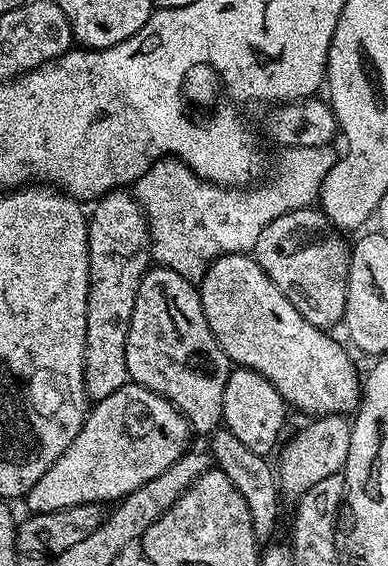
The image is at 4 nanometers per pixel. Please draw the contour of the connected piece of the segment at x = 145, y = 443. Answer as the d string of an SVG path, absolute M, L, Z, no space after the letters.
M135 383L123 385L114 391L114 395L106 395L106 399L95 402L89 408L82 431L74 443L70 443L54 467L50 467L50 471L46 471L46 475L42 475L42 479L38 479L38 483L34 483L34 487L30 487L30 491L24 494L22 504L28 508L29 514L34 514L73 509L79 505L100 505L104 501L119 502L121 497L142 487L142 483L162 475L170 463L189 452L188 440L191 437L194 437L194 433L189 429L187 419L167 399Z

